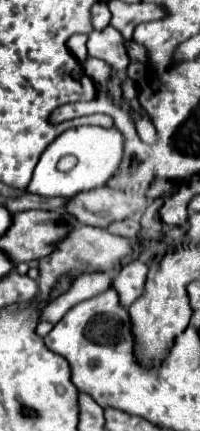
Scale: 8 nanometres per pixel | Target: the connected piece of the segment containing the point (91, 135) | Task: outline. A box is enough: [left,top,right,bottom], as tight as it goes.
[26,126,124,198]

